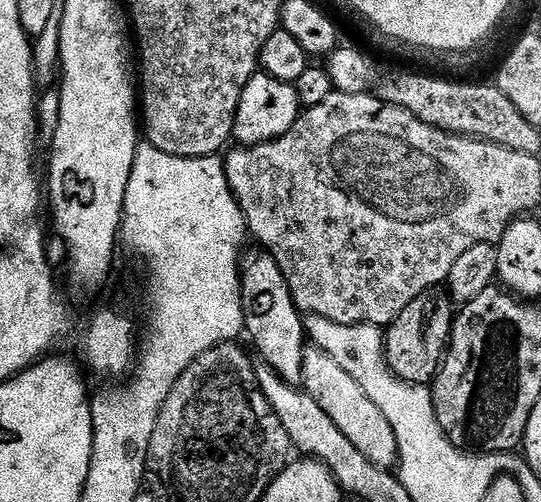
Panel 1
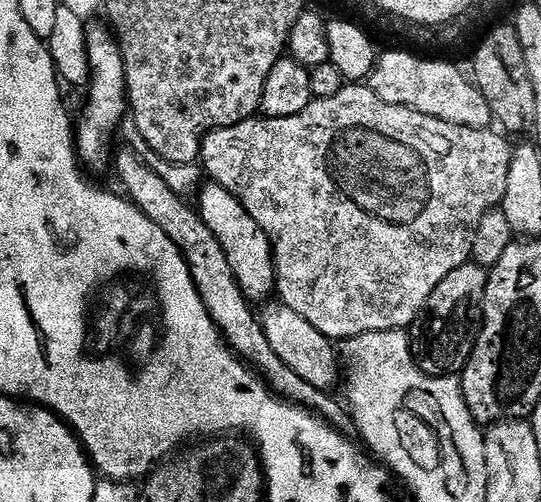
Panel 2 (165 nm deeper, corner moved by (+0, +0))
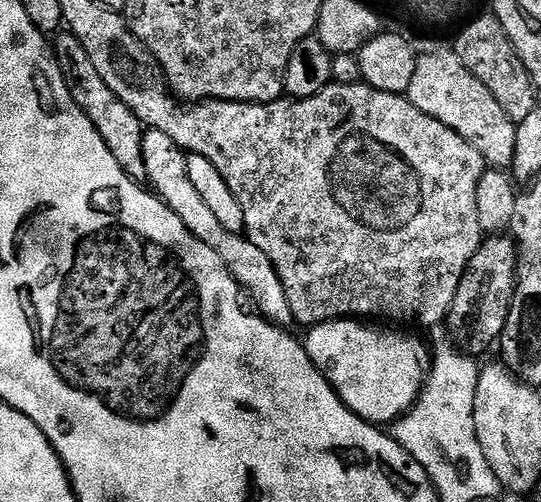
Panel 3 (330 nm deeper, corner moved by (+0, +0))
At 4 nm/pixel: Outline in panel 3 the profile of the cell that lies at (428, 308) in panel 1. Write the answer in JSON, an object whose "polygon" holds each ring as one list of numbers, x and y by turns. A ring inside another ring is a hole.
{"polygon":[[492,234,481,243,479,250,470,258,466,270,462,274,462,282,458,282,458,294,448,311,446,329,452,335,463,355,480,358,488,347,495,345,506,326,506,318,510,314,512,299,516,293,516,241,504,234]]}

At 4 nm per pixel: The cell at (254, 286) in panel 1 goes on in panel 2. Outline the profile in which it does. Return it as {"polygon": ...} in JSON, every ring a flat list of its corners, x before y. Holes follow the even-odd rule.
{"polygon":[[205,183,199,189,199,196,198,211,202,222,212,231,214,238,218,238,222,250,226,250,226,262,230,262,230,270,234,270,234,278,238,278,238,286,242,290,242,294,249,302,264,299,267,301,269,299,267,296,271,297,276,290,276,257,272,254,272,247,262,226,258,226,258,222,254,222,254,218,250,218,250,214,246,214,246,206,242,206,242,202,238,202,238,198,234,198,234,194,230,194,230,190,226,190,221,184]]}

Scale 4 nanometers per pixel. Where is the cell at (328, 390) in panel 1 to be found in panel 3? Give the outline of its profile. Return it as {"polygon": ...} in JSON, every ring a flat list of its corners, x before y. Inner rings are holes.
{"polygon":[[148,128,145,131,142,138,142,162,146,164,147,183,151,191,159,196,170,210,174,210,178,218,182,218,186,230,190,230,194,238,206,242,206,246,210,246,210,250,214,250,218,258,222,258,232,277,246,293,247,299,249,296,256,303,255,311,259,315,270,324,291,325,293,318,290,302,286,302,286,290,282,290,282,282,270,258,266,258,266,254,262,254,262,250,258,250,258,246,254,246,254,242,250,242,247,236,230,232,218,222,218,218,206,207,206,202,200,197,198,190,190,183,190,174,186,174,187,161,188,156,184,149,178,146,178,142,174,142,174,138,170,138,170,134,162,134,162,130,157,128]]}

